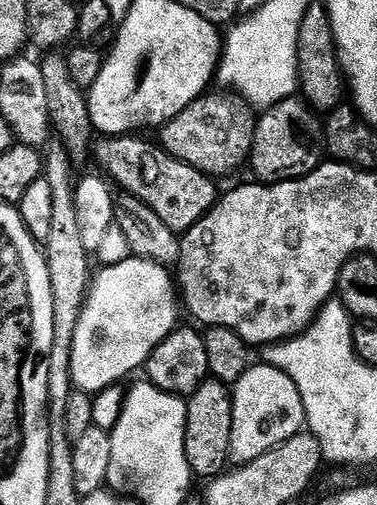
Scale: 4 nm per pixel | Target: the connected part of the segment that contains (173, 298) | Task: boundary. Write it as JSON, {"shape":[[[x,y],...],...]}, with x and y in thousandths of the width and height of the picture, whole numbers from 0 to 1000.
{"shape":[[[345,511],[326,515],[313,523],[294,525],[289,529],[271,529],[271,539],[255,541],[252,552],[244,556],[241,568],[233,572],[233,584],[223,610],[215,618],[215,628],[207,630],[204,651],[199,653],[194,673],[191,705],[186,709],[186,733],[191,737],[191,758],[202,762],[218,776],[233,776],[239,780],[255,780],[273,774],[276,768],[297,768],[324,758],[321,750],[329,745],[342,745],[363,727],[369,731],[387,719],[403,699],[414,693],[424,681],[446,669],[462,657],[462,651],[472,648],[469,638],[469,602],[475,610],[475,578],[464,568],[464,554],[448,549],[451,533],[440,525],[414,519],[414,515]]]}

